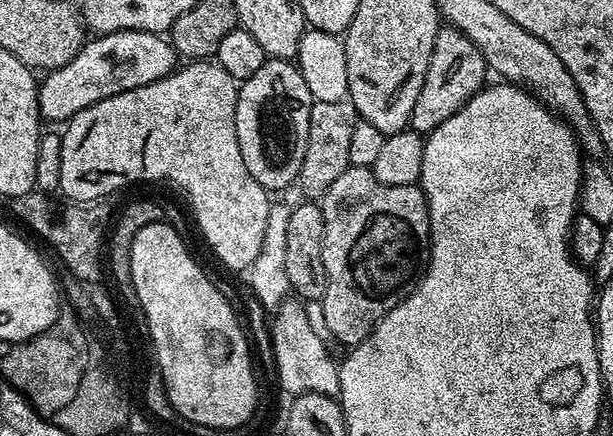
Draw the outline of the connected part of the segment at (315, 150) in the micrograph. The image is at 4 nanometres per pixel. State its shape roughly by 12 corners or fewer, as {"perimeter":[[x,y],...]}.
{"perimeter":[[354,103],[310,107],[298,183],[323,197],[350,166]]}

